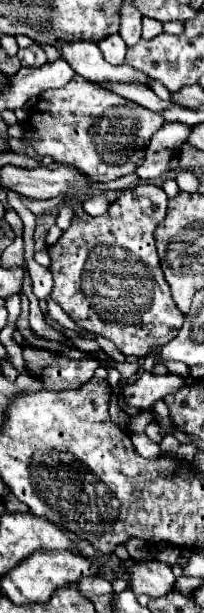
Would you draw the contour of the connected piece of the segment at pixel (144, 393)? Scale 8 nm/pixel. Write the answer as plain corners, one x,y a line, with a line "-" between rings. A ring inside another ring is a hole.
143,371
141,377
133,383
127,383
125,387
125,401
129,407
147,409
157,399
163,399
169,393
175,393
181,385
185,385
183,377
179,375
155,375
149,371

